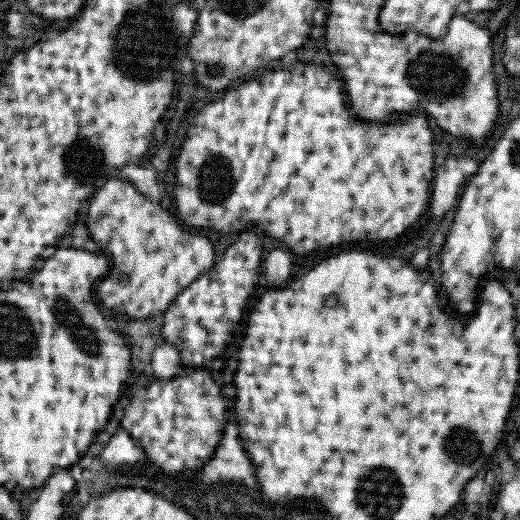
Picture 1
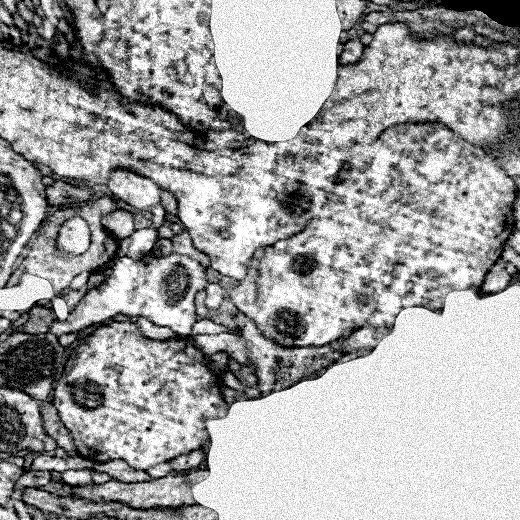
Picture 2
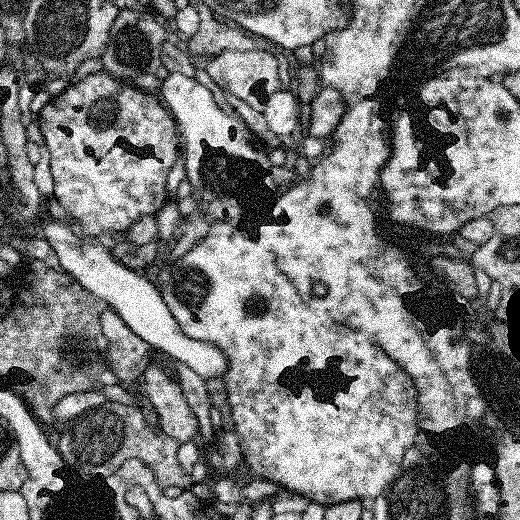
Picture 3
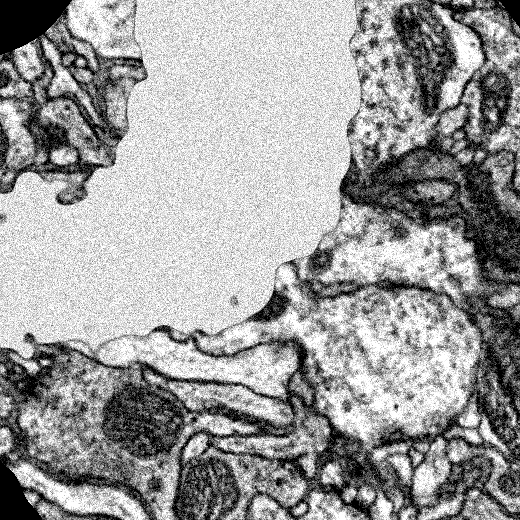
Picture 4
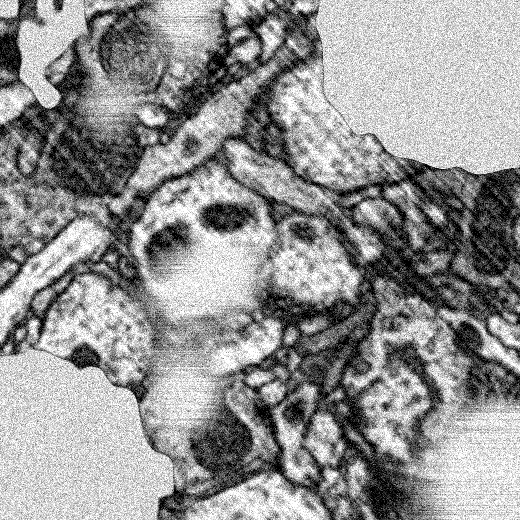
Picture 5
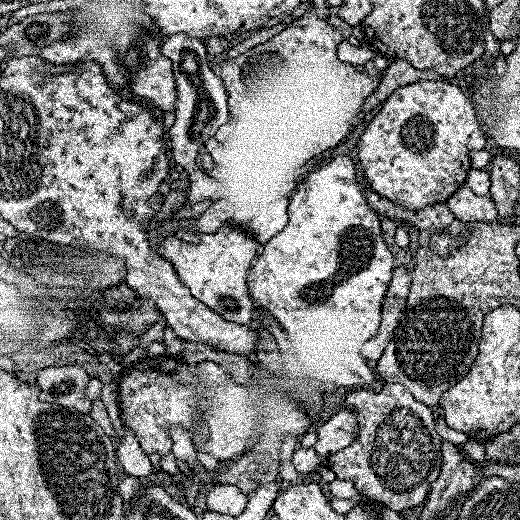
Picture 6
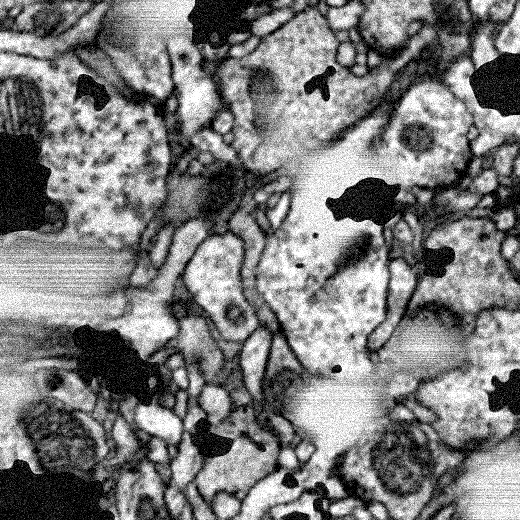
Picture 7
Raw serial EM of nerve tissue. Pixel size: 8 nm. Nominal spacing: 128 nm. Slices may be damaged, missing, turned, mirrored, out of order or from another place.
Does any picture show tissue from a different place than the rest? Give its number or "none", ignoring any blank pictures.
1

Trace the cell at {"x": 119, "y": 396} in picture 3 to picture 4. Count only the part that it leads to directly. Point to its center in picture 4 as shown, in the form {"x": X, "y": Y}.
{"x": 313, "y": 433}

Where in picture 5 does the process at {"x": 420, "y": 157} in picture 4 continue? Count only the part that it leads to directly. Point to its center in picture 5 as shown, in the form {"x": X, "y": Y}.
{"x": 487, "y": 257}

